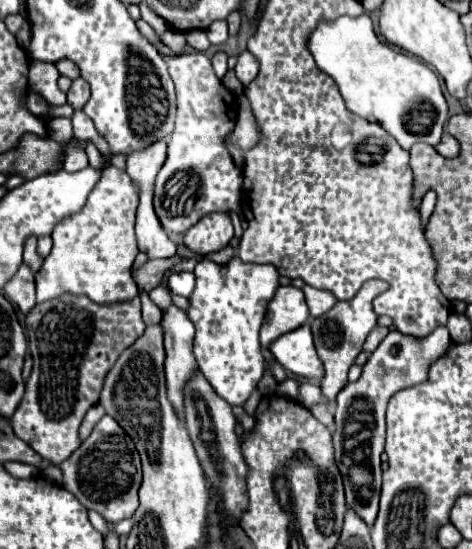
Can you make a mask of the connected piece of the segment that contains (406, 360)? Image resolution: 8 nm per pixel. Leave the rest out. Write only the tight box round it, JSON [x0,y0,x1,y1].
[335,326,451,526]

